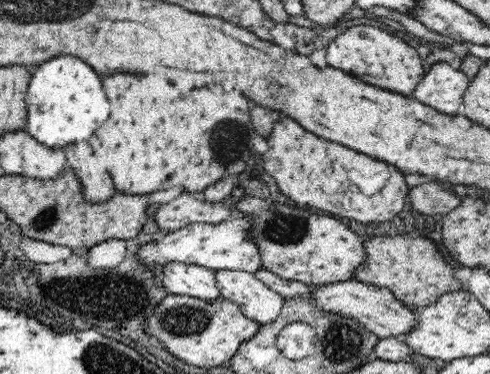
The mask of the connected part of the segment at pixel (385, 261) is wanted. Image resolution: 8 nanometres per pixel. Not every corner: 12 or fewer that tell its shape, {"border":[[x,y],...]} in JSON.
{"border":[[364,240],[354,278],[409,307],[461,290],[432,240]]}

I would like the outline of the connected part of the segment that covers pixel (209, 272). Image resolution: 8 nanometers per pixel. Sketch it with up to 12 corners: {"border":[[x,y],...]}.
{"border":[[170,263],[160,281],[172,294],[212,302],[221,296],[216,271]]}

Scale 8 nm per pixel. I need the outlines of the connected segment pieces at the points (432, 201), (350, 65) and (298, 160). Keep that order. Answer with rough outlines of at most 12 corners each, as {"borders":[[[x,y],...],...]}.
{"borders":[[[436,182],[412,188],[414,210],[448,214],[462,202]],[[374,26],[326,46],[328,66],[404,96],[425,75],[414,47]],[[286,116],[260,157],[294,202],[372,226],[404,174]]]}

